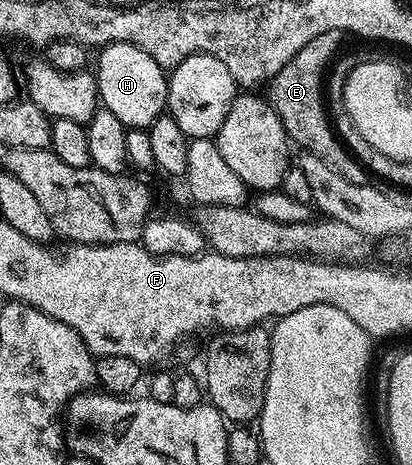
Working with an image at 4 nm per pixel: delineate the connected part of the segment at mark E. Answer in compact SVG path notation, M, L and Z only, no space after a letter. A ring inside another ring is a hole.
M330 30L321 32L321 36L308 38L304 46L299 47L297 56L277 72L269 83L269 101L277 112L281 124L285 128L288 139L300 147L300 151L315 154L325 160L334 170L341 172L345 180L352 184L368 184L369 174L362 162L343 145L338 134L333 129L329 111L325 105L325 77L323 73L331 62L331 57L339 50L339 41L345 38L344 31Z

